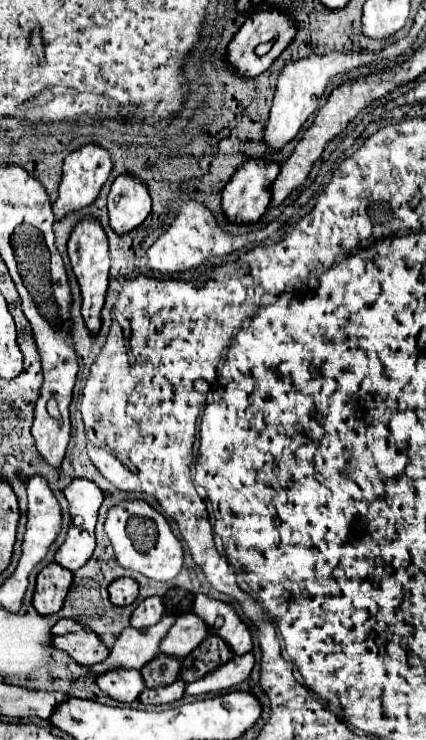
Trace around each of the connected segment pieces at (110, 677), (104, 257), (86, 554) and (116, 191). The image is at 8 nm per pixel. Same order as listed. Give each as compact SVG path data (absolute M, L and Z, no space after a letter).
M113 670L95 680L99 688L117 702L133 702L145 688L139 670Z
M87 218L87 220L81 220L75 226L67 246L69 246L71 266L73 266L73 272L77 276L77 282L81 286L81 294L83 294L83 318L85 318L89 334L97 336L99 328L101 328L101 308L103 308L103 302L105 302L105 292L107 292L107 282L109 282L107 236L105 236L105 232L103 232L103 228L99 226L97 220Z
M73 480L67 488L65 488L65 496L69 502L69 514L71 514L71 528L67 532L65 542L61 544L61 548L55 554L55 562L71 572L79 570L93 554L95 550L95 524L97 524L97 512L103 504L103 492L89 480Z
M123 174L119 176L109 192L107 200L109 226L115 234L127 234L135 230L151 212L151 196L143 182Z

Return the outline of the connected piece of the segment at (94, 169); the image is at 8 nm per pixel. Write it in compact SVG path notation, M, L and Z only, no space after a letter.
M87 144L81 150L69 154L63 162L63 178L59 182L59 196L53 202L53 214L55 220L65 218L67 214L73 214L81 208L91 206L97 200L97 194L101 190L101 186L107 182L109 172L111 172L111 160L109 160L109 152L103 150L101 146L95 144Z

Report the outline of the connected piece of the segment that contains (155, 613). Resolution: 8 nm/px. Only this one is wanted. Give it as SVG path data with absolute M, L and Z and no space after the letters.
M151 596L147 600L143 600L133 616L131 616L131 626L137 628L137 630L143 630L143 628L149 628L153 624L157 624L161 618L163 618L163 602L159 596Z

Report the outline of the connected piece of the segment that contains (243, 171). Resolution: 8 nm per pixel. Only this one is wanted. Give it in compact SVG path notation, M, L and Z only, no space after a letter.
M247 160L247 162L243 162L239 166L239 170L231 176L227 186L223 188L225 216L237 224L257 222L265 214L265 210L271 202L271 186L273 186L275 178L279 176L279 170L281 170L281 166L273 160Z

